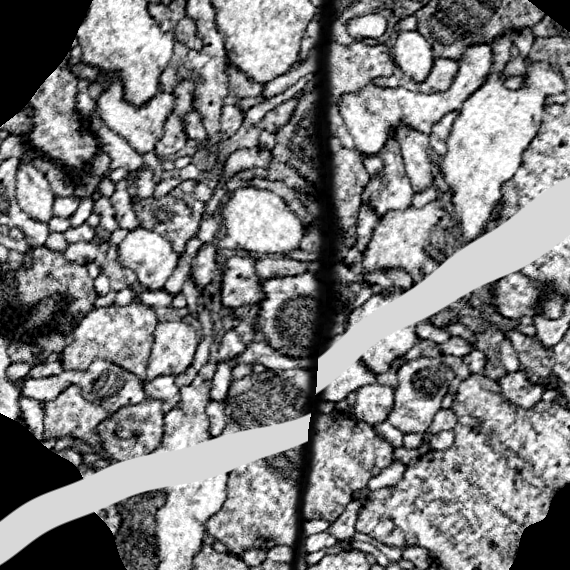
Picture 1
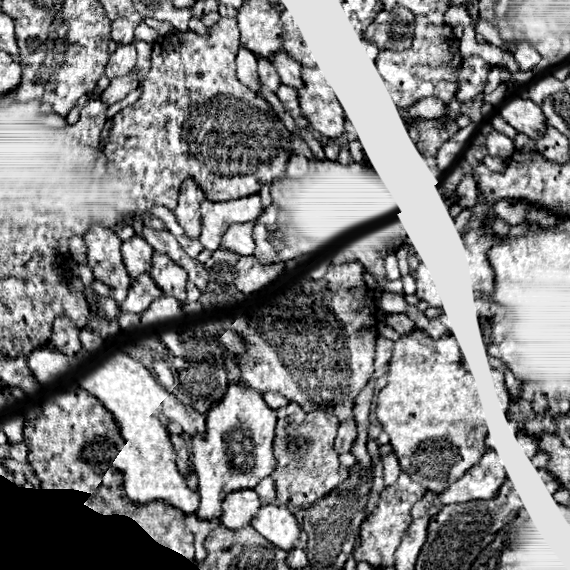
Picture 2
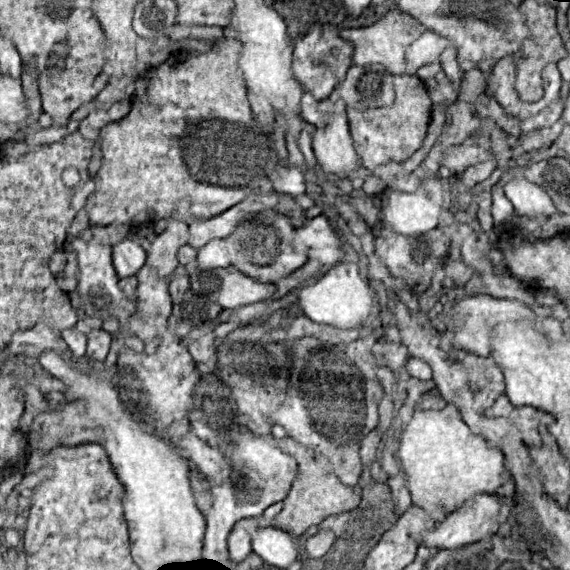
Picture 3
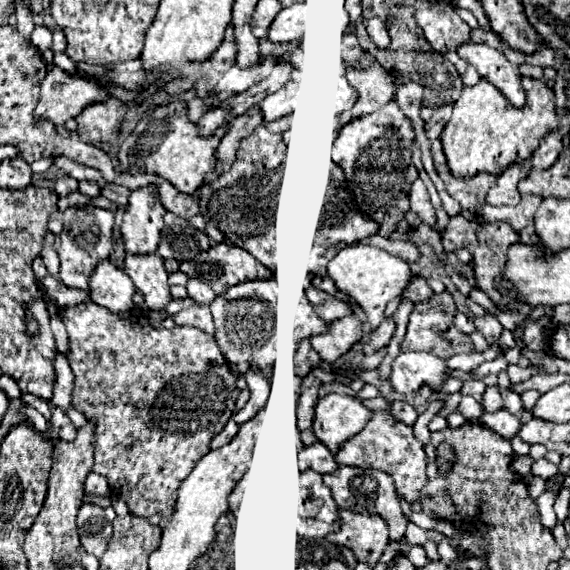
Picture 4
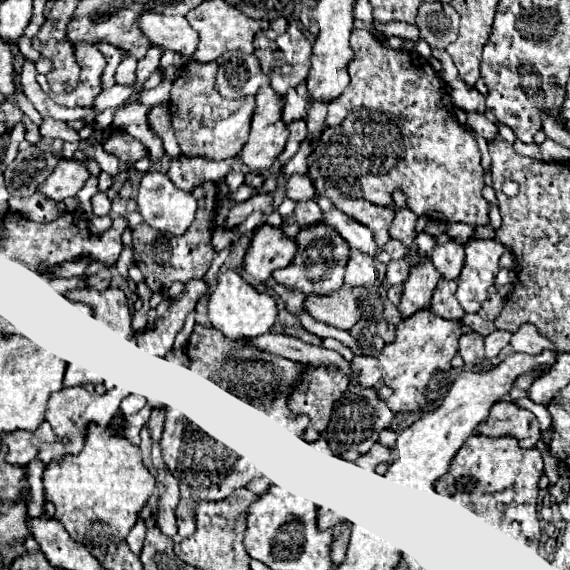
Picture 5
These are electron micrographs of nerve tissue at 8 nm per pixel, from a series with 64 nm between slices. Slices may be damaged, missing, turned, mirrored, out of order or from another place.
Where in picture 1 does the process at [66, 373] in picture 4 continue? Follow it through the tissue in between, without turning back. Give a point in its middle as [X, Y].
[344, 528]

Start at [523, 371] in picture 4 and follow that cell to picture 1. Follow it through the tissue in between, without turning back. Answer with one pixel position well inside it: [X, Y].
[79, 218]

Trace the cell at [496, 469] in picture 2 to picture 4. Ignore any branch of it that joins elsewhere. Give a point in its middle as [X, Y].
[491, 64]

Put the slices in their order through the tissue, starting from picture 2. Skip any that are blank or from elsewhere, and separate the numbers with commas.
2, 5, 3, 1, 4

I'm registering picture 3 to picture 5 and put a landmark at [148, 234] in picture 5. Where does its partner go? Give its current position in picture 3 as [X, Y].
[435, 236]

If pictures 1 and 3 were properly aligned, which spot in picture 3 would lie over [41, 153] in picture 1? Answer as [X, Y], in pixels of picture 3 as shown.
[554, 241]

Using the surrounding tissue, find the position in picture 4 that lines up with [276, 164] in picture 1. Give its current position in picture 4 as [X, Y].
[395, 226]

